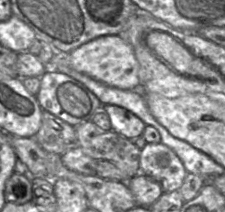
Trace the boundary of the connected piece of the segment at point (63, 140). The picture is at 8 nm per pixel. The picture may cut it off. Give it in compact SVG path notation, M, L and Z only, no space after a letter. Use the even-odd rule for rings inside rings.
M46 110L34 138L44 150L58 155L79 147L75 127Z

